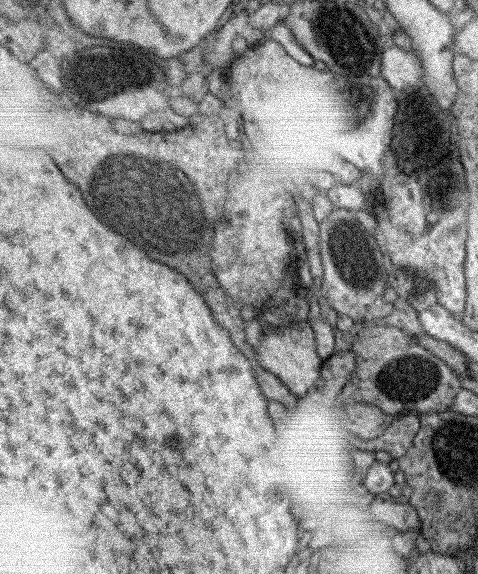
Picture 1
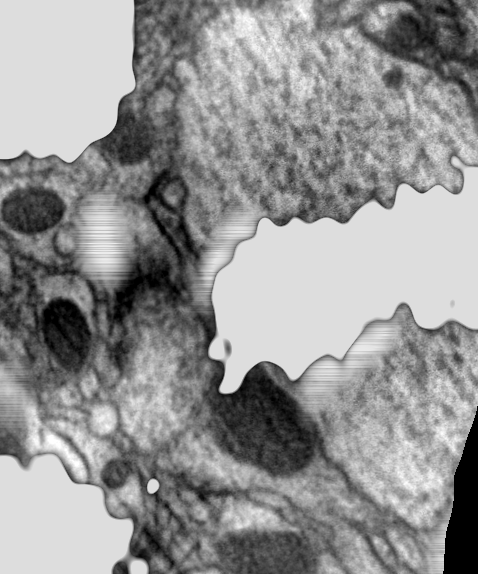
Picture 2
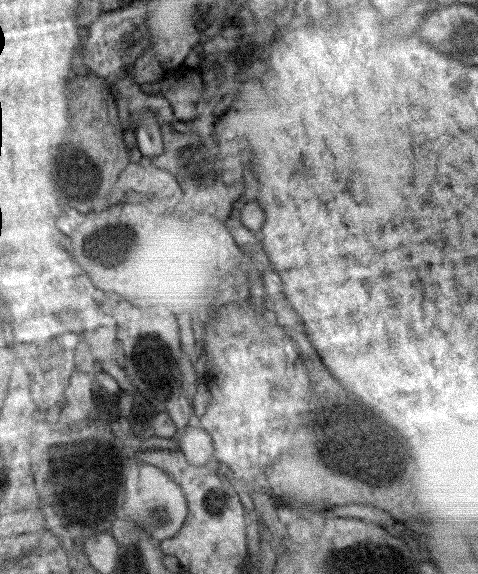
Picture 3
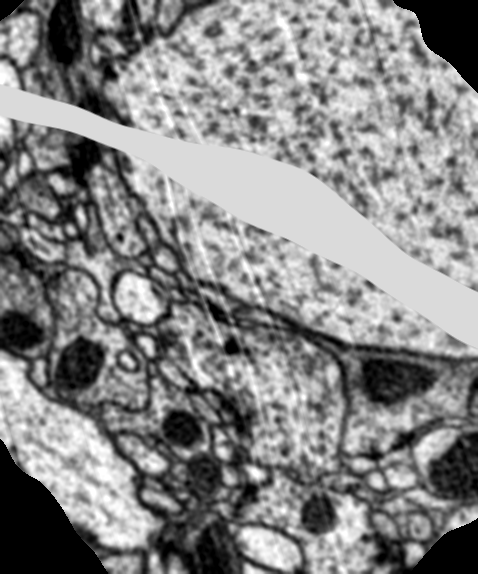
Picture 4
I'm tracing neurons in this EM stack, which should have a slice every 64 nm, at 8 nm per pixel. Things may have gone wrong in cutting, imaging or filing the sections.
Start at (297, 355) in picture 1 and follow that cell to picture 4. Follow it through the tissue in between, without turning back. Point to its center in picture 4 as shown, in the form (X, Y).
(143, 300)

